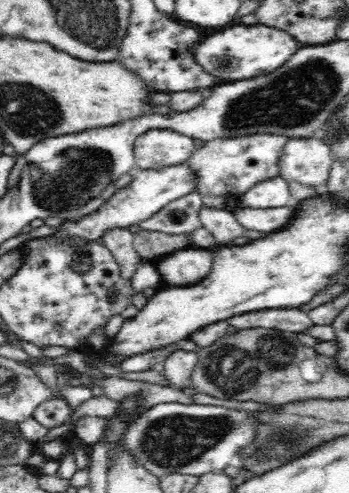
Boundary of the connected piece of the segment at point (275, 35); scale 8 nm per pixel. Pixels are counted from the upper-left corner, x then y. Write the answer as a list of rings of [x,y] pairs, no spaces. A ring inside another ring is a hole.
[[[238,21],[229,29],[205,37],[190,53],[206,73],[213,73],[213,77],[225,83],[252,79],[257,75],[263,75],[263,71],[275,71],[302,47],[303,45],[285,30],[273,29],[263,24],[246,25]]]

